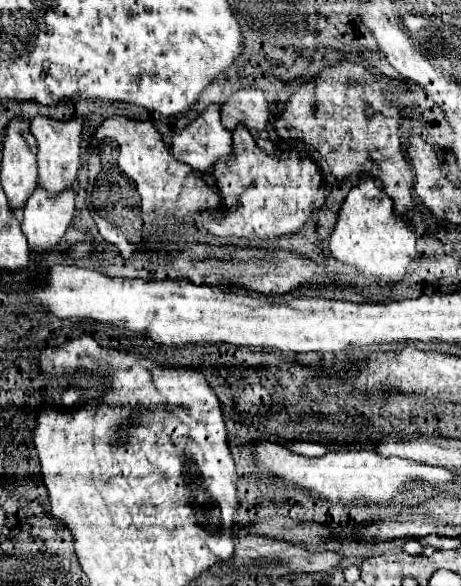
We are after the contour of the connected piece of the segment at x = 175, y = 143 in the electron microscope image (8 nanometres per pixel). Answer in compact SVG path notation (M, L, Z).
M209 104L199 116L195 116L183 130L171 134L171 154L179 160L189 164L193 170L209 172L213 162L221 156L231 154L231 132L225 130L219 122L219 104Z

